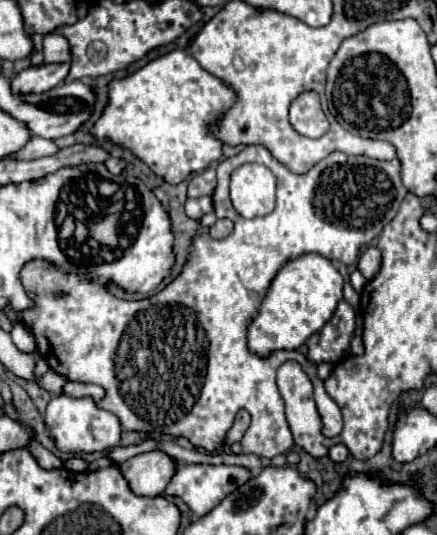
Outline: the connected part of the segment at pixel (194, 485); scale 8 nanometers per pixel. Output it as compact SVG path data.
M175 465L175 475L171 477L165 495L181 497L187 507L197 515L205 515L211 511L221 499L225 499L229 493L233 493L237 487L241 487L245 481L249 481L251 471L237 465Z

